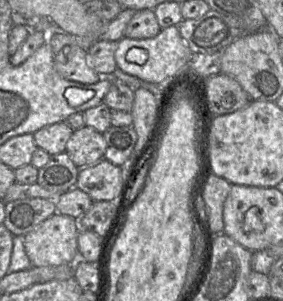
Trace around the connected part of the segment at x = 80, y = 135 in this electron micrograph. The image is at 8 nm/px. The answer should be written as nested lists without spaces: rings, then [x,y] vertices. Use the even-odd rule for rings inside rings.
[[[84,126],[74,130],[66,145],[66,153],[79,168],[96,164],[104,158],[106,142],[103,133]]]

